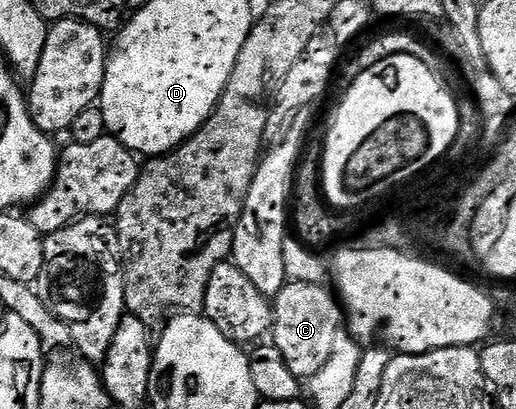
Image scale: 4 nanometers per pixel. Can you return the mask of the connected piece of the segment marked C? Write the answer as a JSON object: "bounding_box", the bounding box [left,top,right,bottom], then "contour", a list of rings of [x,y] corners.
{"bounding_box":[271,280,342,382],"contour":[[[293,280],[285,284],[280,293],[274,297],[272,304],[271,343],[280,351],[282,358],[286,358],[286,366],[290,366],[290,371],[302,382],[306,382],[314,374],[318,374],[318,370],[322,370],[322,366],[326,366],[326,362],[330,362],[334,342],[342,332],[342,312],[338,307],[337,297],[329,289],[328,293],[326,289],[324,284]]]}

